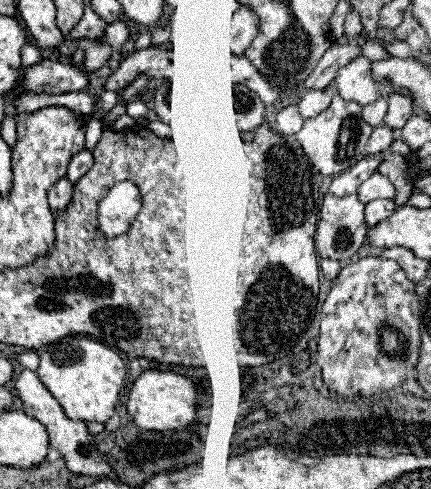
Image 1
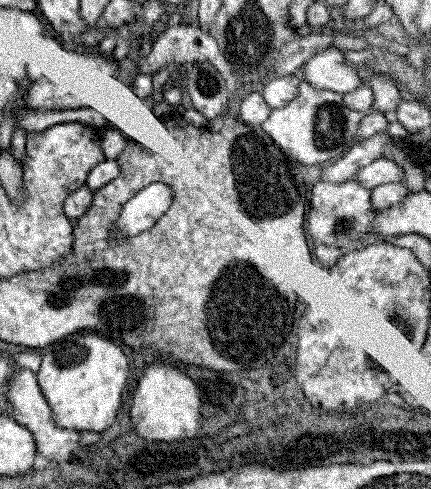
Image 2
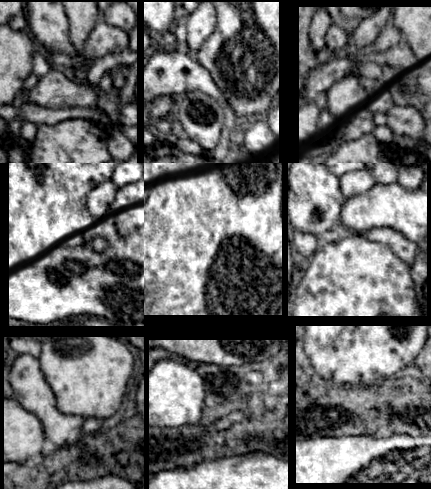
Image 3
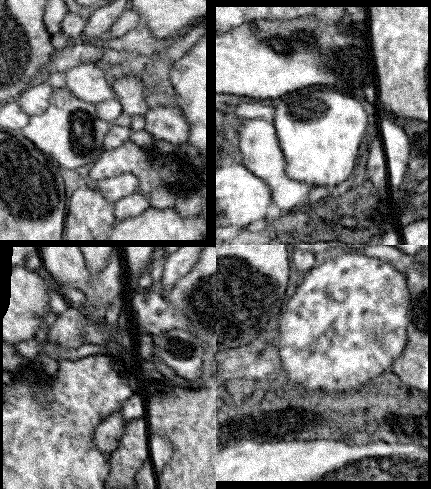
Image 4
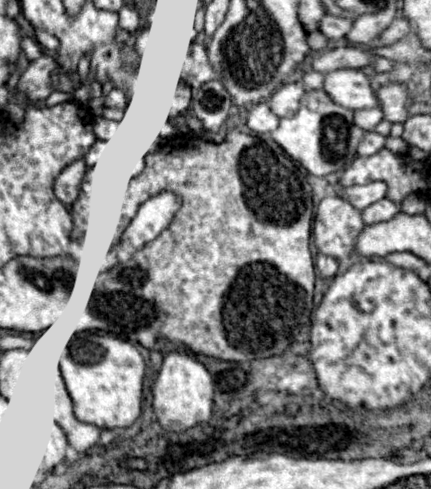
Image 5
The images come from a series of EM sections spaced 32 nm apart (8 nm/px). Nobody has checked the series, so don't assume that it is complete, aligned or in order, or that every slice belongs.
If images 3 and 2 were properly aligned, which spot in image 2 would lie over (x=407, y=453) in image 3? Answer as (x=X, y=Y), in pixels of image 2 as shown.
(x=388, y=480)

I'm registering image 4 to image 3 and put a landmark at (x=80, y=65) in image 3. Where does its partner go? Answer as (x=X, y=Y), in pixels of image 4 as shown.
(x=97, y=303)

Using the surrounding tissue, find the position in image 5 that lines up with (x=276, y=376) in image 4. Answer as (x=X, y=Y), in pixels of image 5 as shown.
(x=312, y=390)

